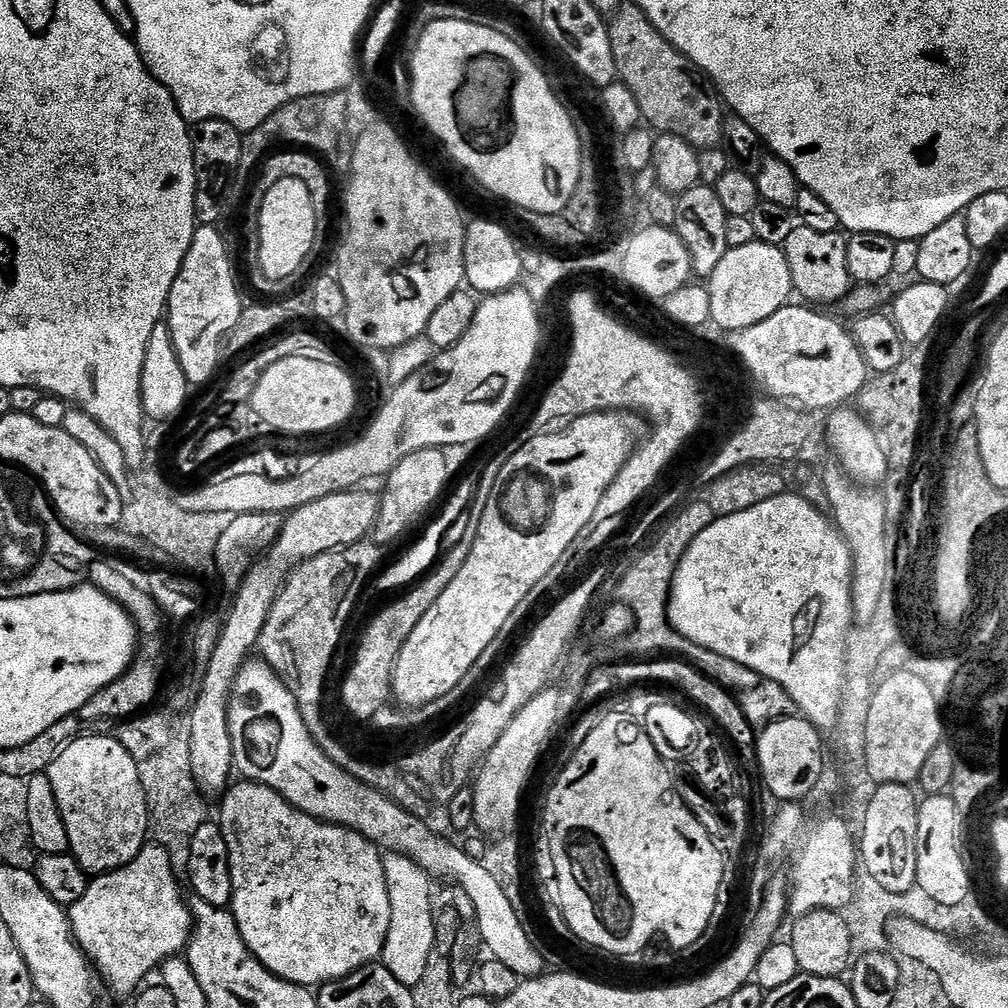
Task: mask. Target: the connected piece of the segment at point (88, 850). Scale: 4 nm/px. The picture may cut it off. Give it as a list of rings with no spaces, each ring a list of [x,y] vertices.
[[[81,734],[71,740],[54,758],[46,775],[50,778],[50,786],[54,790],[54,798],[58,798],[58,810],[62,810],[62,822],[66,822],[66,834],[71,855],[89,874],[112,872],[129,864],[142,851],[149,839],[147,795],[143,793],[142,782],[139,781],[138,762],[128,751],[116,741],[115,735],[88,736]]]

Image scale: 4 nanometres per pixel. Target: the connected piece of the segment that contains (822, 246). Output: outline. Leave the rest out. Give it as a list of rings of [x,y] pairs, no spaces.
[[[796,226],[793,230],[793,233],[790,234],[790,238],[786,239],[786,242],[783,245],[784,253],[786,254],[786,262],[790,266],[790,278],[792,279],[792,290],[797,297],[801,296],[801,301],[807,302],[812,306],[824,306],[820,304],[836,304],[839,305],[847,298],[849,292],[853,291],[854,281],[852,275],[850,274],[850,266],[846,266],[846,250],[848,249],[848,236],[845,235],[843,231],[836,231],[832,233],[823,233],[821,231],[812,230],[805,228],[803,226]]]

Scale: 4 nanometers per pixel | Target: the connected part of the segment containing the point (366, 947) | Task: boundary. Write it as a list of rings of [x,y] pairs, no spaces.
[[[233,783],[223,793],[224,801],[220,804],[218,823],[226,838],[226,850],[230,854],[230,878],[232,879],[230,911],[246,946],[256,955],[258,962],[262,962],[262,966],[266,966],[273,974],[286,982],[319,986],[331,980],[341,980],[343,976],[357,972],[364,965],[379,961],[384,954],[386,934],[390,932],[390,890],[386,890],[386,870],[381,849],[370,843],[360,832],[344,828],[340,824],[327,824],[325,820],[319,820],[290,806],[286,798],[282,798],[265,784],[239,783]]]

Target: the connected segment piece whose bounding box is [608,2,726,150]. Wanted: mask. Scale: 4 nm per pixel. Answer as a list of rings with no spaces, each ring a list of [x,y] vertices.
[[[634,2],[621,3],[608,32],[619,83],[634,94],[643,123],[657,133],[682,138],[697,150],[717,147],[724,138],[726,105],[696,63],[676,49]]]

